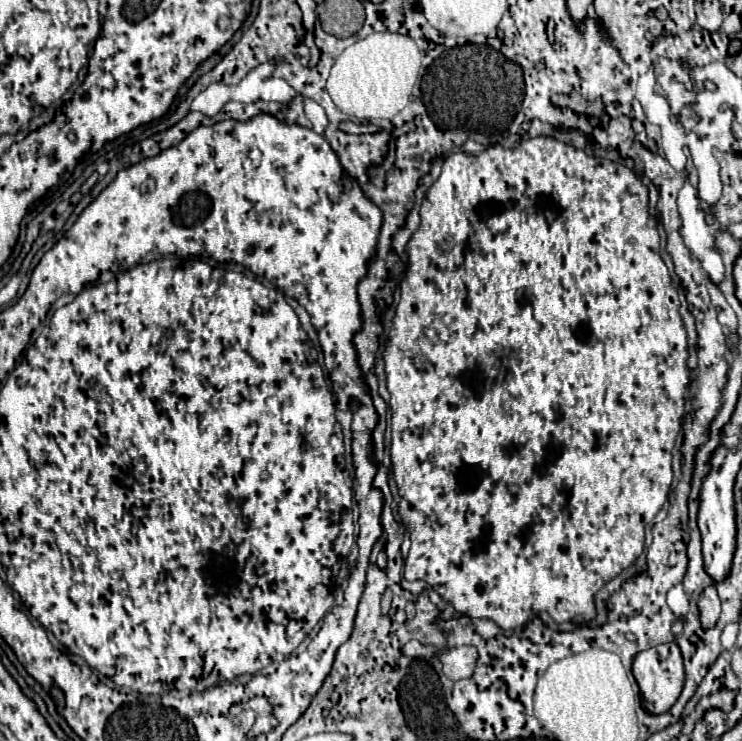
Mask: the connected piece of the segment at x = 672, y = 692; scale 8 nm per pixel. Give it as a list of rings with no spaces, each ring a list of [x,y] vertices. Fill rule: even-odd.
[[[657,645],[647,651],[641,651],[633,661],[633,675],[637,679],[641,697],[643,697],[643,709],[651,715],[661,715],[673,707],[677,697],[681,695],[683,681],[685,681],[685,669],[683,669],[683,657],[677,645]]]

